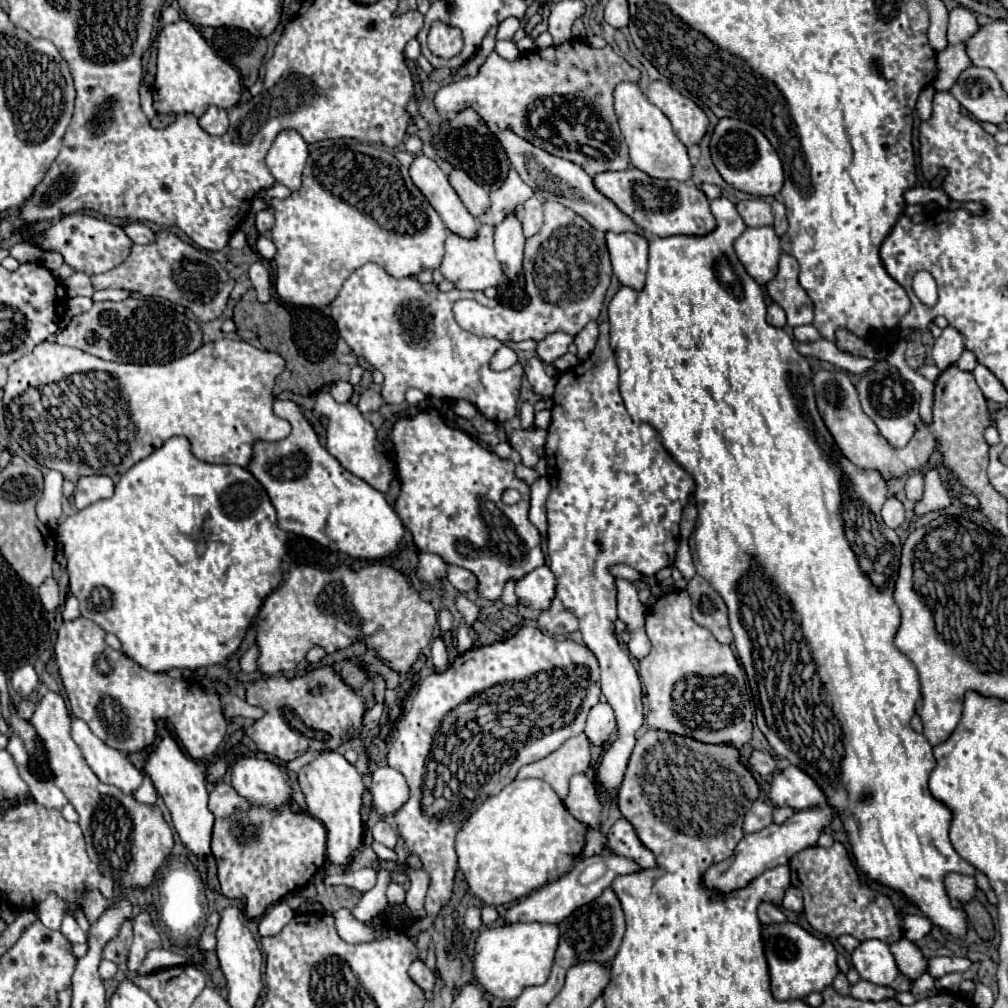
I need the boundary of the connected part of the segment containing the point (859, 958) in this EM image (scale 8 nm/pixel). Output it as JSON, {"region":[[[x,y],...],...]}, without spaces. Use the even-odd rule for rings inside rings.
{"region":[[[878,939],[862,941],[852,953],[852,965],[860,979],[876,985],[890,985],[900,973],[888,945]]]}

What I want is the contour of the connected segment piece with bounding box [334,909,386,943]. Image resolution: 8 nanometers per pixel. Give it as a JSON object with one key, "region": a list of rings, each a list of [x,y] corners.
{"region":[[[348,909],[334,911],[334,917],[336,917],[336,931],[346,943],[364,943],[386,935],[386,933],[376,933],[370,927],[366,927],[362,921],[354,919]]]}

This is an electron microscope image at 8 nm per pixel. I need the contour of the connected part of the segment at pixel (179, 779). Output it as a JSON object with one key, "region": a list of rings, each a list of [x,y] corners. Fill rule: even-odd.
{"region":[[[162,731],[146,759],[146,773],[150,775],[160,797],[164,799],[164,803],[172,815],[174,829],[178,831],[184,847],[198,859],[206,859],[212,853],[210,839],[212,839],[214,815],[208,809],[208,791],[206,791],[204,771],[202,771],[200,763],[186,757],[186,753],[178,747],[176,739],[168,731]]]}

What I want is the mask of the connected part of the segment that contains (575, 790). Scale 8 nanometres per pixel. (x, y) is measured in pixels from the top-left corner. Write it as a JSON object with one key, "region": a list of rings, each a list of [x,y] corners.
{"region":[[[574,775],[570,779],[570,793],[564,799],[564,805],[578,821],[586,823],[588,827],[600,827],[602,801],[594,783],[586,775]]]}

